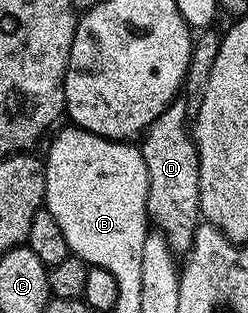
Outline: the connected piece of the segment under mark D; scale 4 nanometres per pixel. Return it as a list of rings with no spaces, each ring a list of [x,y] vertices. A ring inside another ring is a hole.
[[[176,97],[141,136],[141,150],[149,177],[147,214],[154,230],[160,231],[172,252],[186,253],[193,246],[195,228],[199,226],[199,152],[189,130],[185,101]]]

